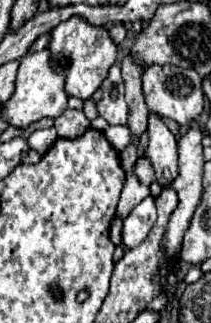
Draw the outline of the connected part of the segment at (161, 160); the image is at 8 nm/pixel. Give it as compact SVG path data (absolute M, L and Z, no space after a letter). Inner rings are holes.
M154 113L148 115L148 147L144 155L154 167L156 181L162 187L172 185L178 175L178 143L166 123Z

